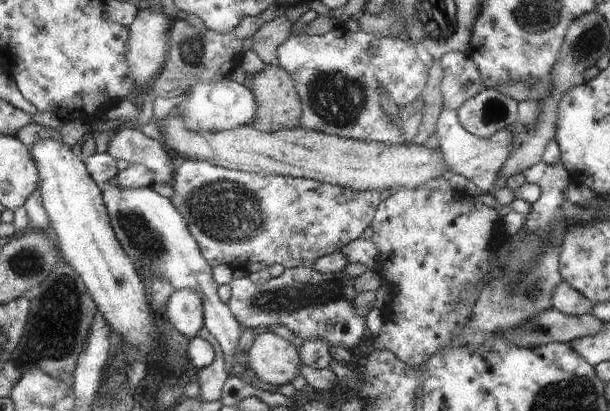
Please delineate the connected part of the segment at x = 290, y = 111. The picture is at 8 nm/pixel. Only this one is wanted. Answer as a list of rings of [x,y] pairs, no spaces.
[[[269,64],[262,71],[251,75],[248,86],[255,94],[259,110],[256,112],[253,126],[265,132],[275,132],[284,128],[297,128],[303,118],[303,102],[296,91],[296,83],[289,73],[279,64]]]

